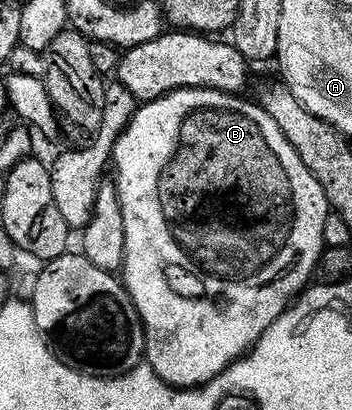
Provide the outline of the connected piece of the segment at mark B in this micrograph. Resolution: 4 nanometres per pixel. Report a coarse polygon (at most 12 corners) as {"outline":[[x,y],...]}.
{"outline":[[257,102],[114,145],[145,360],[196,387],[311,282],[324,189]]}

